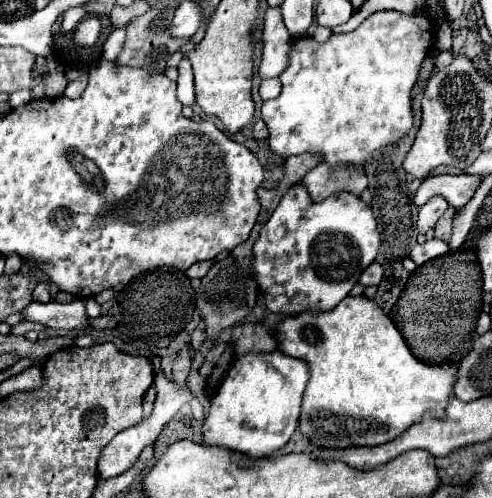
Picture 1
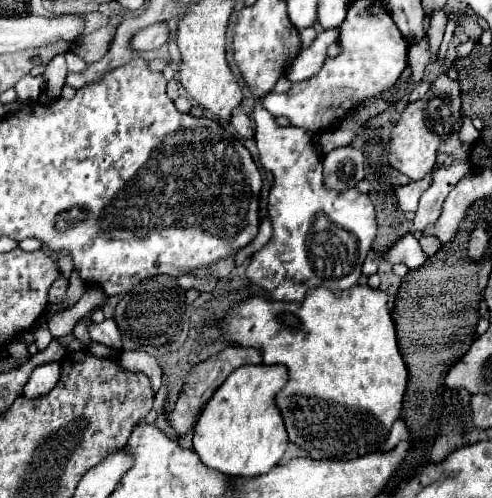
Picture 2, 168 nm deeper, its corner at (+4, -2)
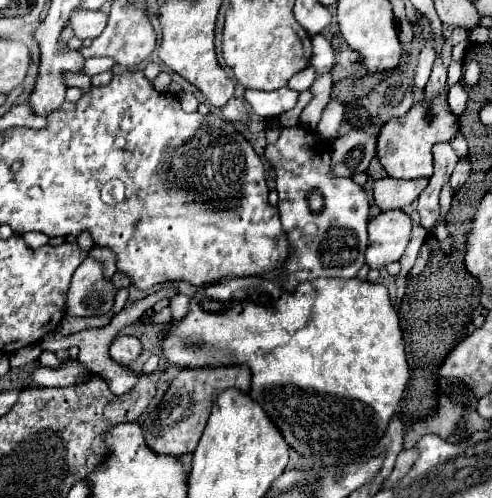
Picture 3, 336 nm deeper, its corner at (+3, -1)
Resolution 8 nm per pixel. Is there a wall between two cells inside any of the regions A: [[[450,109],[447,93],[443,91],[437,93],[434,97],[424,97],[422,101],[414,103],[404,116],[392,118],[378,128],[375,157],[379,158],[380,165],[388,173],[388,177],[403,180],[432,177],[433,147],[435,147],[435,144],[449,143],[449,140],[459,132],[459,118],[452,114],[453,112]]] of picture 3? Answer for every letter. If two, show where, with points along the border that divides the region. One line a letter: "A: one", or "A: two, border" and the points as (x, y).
A: one

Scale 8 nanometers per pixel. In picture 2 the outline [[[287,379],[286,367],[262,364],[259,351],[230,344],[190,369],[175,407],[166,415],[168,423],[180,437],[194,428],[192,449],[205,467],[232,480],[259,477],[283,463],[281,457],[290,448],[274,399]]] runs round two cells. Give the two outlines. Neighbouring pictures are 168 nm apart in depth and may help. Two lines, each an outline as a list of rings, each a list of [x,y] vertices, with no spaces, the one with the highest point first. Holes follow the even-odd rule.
[[[230,344],[228,347],[225,347],[221,353],[212,355],[209,359],[192,367],[182,384],[179,399],[177,399],[175,407],[166,415],[171,428],[176,431],[178,436],[181,437],[185,435],[189,429],[194,428],[195,424],[197,424],[198,416],[200,416],[200,411],[204,409],[204,405],[210,401],[212,395],[217,391],[217,388],[223,384],[225,379],[227,379],[235,369],[247,365],[260,364],[262,364],[262,357],[259,351],[251,347],[240,347]]]
[[[265,364],[239,367],[225,379],[200,411],[194,426],[192,449],[205,467],[237,480],[259,477],[283,463],[281,457],[290,442],[274,398],[287,379],[286,367]]]

